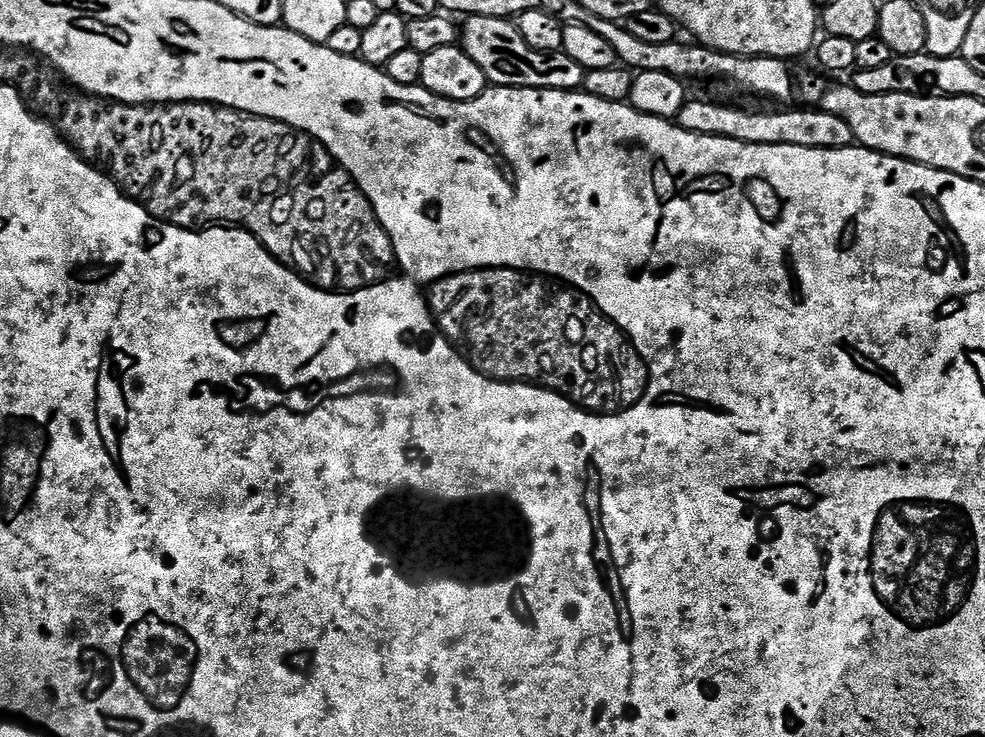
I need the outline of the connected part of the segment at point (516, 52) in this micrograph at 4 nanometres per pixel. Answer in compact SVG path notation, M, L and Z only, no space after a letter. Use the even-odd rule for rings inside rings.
M469 16L462 24L462 47L464 53L486 74L489 85L498 88L549 88L563 92L583 89L585 70L563 50L543 52L526 46L526 38L511 19L503 16Z

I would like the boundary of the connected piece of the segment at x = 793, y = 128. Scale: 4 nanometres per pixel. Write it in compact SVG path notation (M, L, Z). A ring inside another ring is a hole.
M685 99L682 110L676 115L675 123L682 130L699 136L721 136L734 138L747 144L785 144L786 146L806 146L807 148L853 147L852 131L842 118L826 114L819 107L792 108L789 112L747 112L744 108L731 108L728 104L715 104L712 100Z

